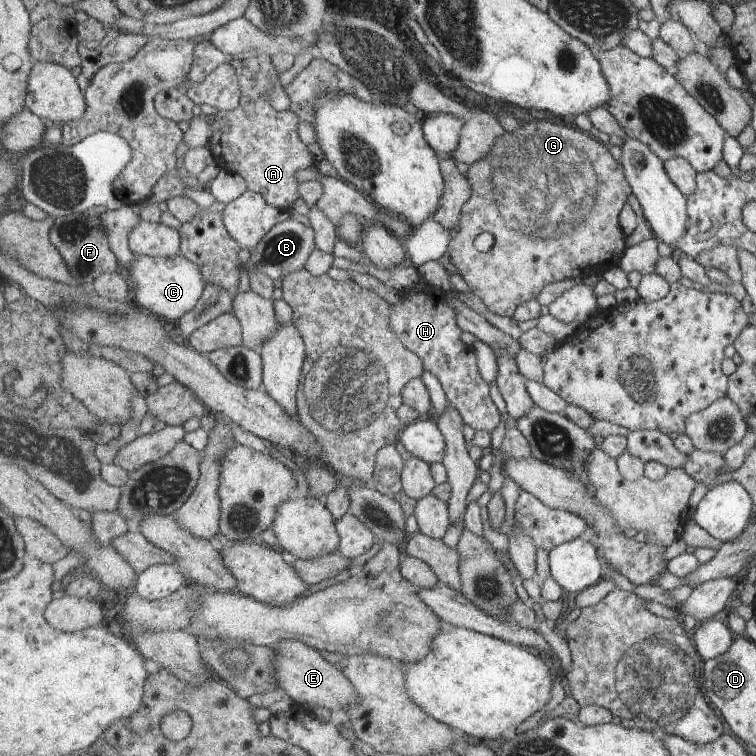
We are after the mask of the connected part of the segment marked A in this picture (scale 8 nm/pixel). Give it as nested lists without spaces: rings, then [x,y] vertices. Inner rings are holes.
[[[264,53],[246,54],[245,58],[237,58],[237,62],[249,66],[243,70],[240,75],[239,87],[239,106],[231,111],[219,110],[217,114],[207,117],[213,126],[212,138],[209,143],[211,155],[216,163],[227,171],[231,171],[240,175],[248,187],[248,191],[260,193],[266,202],[279,208],[283,212],[287,212],[299,198],[300,184],[297,180],[297,172],[299,170],[309,170],[316,166],[316,158],[309,152],[308,146],[301,142],[299,134],[297,134],[297,124],[300,119],[292,111],[277,112],[275,106],[271,104],[269,99],[269,91],[272,90],[274,83],[279,84],[280,73],[272,62],[272,57]]]

